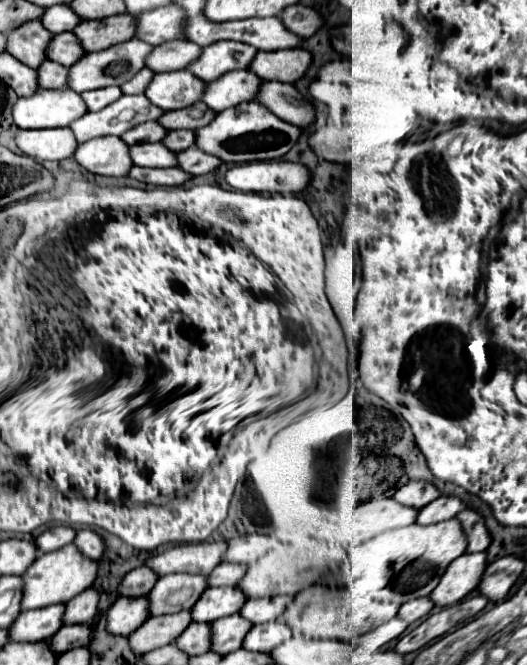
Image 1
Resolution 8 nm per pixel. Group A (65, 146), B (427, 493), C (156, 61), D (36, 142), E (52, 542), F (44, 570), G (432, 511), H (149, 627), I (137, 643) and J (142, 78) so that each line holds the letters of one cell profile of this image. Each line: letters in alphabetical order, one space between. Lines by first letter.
A D
B
C
E
F
G
H I
J

